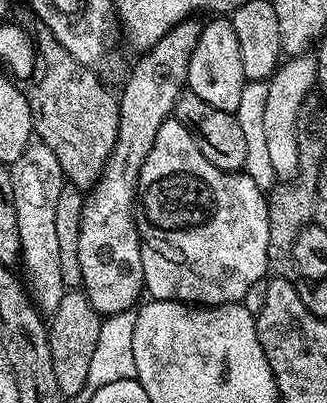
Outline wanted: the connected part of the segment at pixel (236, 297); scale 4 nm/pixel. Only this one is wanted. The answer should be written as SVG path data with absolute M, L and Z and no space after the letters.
M172 118L165 120L155 134L155 146L143 162L137 183L135 219L141 237L144 291L155 300L182 300L198 306L244 301L247 289L266 279L269 272L268 213L266 193L244 171L224 172L219 166L211 166L187 126Z

